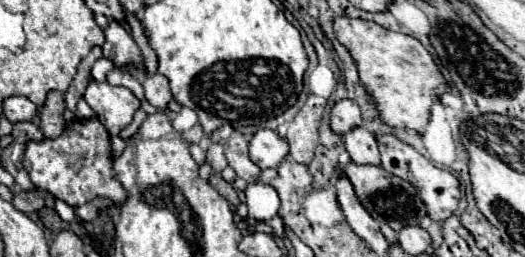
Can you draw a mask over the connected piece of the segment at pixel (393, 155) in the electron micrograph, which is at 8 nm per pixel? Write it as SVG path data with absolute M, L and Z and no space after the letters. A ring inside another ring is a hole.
M392 135L378 137L378 145L380 145L380 155L382 155L382 169L386 169L388 173L398 175L400 179L406 179L410 185L414 185L418 189L418 193L420 193L420 199L426 203L428 215L432 219L442 223L444 219L448 219L456 211L458 199L460 199L460 183L450 171L434 167L426 157L422 157L410 145L398 141Z

